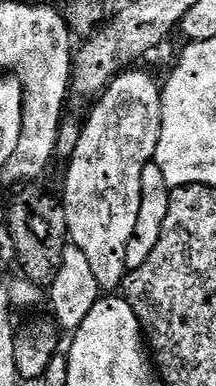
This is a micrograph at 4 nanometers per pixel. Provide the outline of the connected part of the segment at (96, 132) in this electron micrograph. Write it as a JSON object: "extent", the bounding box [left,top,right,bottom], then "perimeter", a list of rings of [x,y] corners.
{"extent":[63,67,161,295],"perimeter":[[[133,67],[119,74],[108,89],[96,98],[89,122],[84,122],[81,138],[72,157],[68,160],[69,171],[65,175],[65,197],[63,204],[67,215],[69,239],[72,245],[91,263],[98,290],[113,295],[125,284],[127,251],[135,235],[135,223],[139,223],[139,203],[143,191],[143,167],[147,167],[157,156],[161,134],[161,85],[149,73],[140,73]]]}

